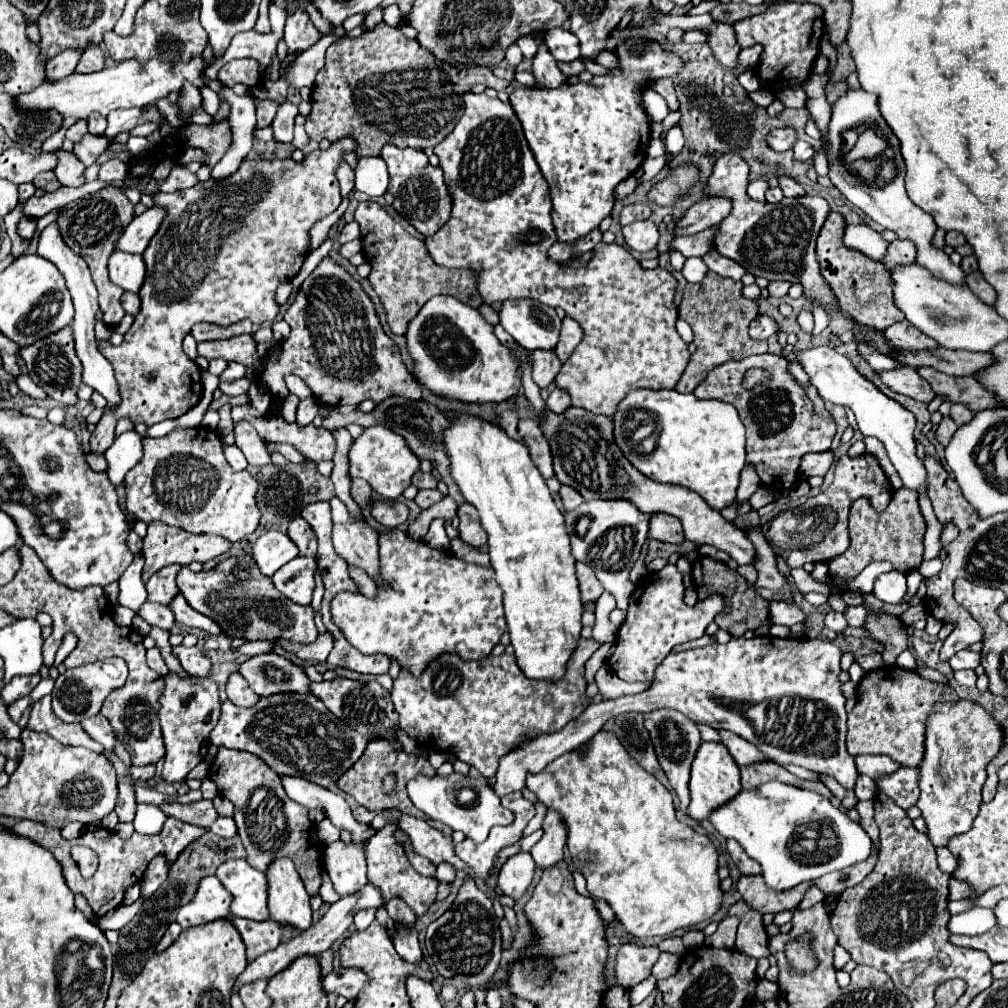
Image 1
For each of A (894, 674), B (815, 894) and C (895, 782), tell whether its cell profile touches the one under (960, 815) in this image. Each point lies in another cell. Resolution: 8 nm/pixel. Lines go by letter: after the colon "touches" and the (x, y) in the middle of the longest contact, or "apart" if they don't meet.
A: touches (926, 726)
B: apart
C: touches (919, 786)

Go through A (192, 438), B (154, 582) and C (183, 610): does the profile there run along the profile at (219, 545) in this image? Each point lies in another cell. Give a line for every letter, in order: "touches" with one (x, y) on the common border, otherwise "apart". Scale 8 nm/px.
A: touches (190, 532)
B: touches (162, 568)
C: apart

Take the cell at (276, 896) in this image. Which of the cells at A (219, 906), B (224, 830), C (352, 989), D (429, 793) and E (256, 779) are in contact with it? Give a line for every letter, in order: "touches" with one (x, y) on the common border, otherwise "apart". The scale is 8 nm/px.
A: apart
B: apart
C: apart
D: apart
E: touches (295, 870)

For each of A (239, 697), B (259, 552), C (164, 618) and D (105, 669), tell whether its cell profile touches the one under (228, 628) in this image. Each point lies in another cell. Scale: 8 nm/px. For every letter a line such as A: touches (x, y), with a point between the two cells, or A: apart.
A: apart
B: touches (259, 567)
C: apart
D: apart

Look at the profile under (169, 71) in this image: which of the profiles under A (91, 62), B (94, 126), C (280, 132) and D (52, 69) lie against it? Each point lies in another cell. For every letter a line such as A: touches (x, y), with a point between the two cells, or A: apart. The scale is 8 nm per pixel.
A: touches (90, 72)
B: touches (96, 113)
C: apart
D: touches (59, 80)

